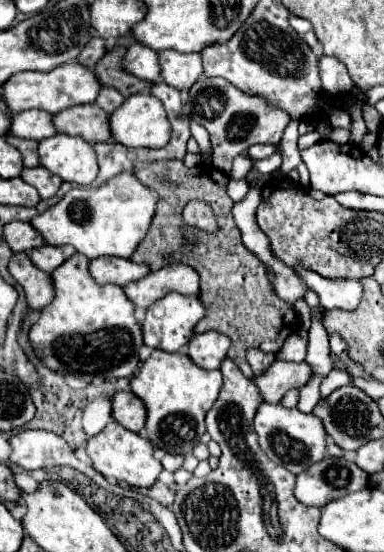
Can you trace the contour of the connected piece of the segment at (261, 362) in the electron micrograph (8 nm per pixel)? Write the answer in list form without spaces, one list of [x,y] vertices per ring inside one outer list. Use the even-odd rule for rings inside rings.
[[[249,349],[247,351],[247,361],[249,361],[253,373],[261,375],[261,371],[265,371],[265,367],[269,367],[269,363],[275,361],[275,355],[273,353],[263,353],[259,349]]]

